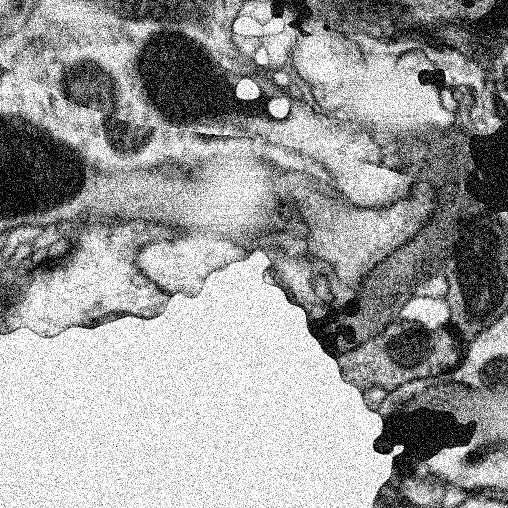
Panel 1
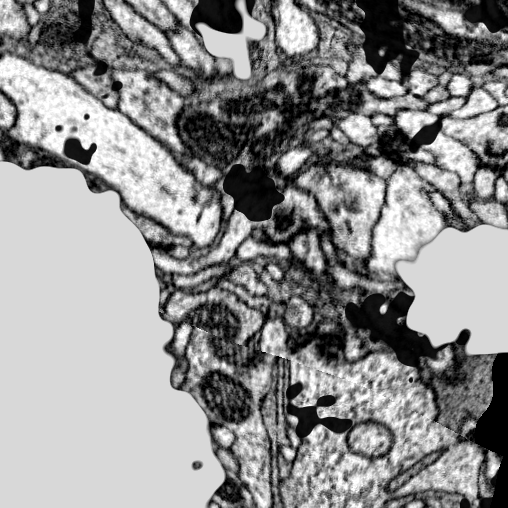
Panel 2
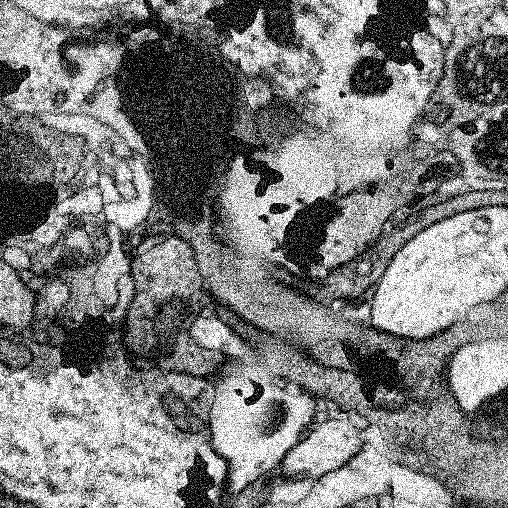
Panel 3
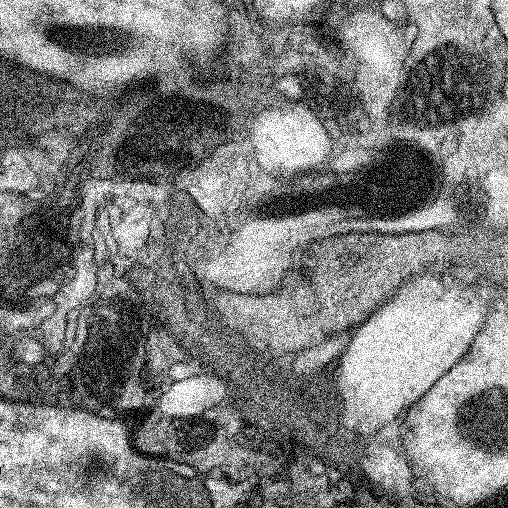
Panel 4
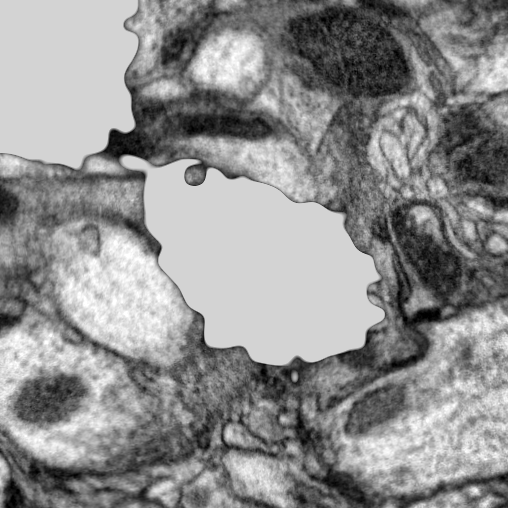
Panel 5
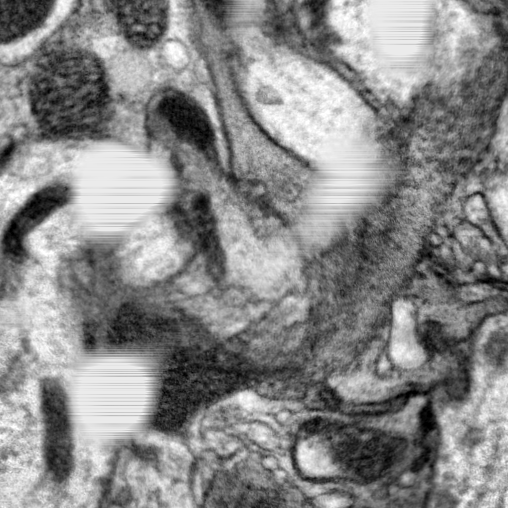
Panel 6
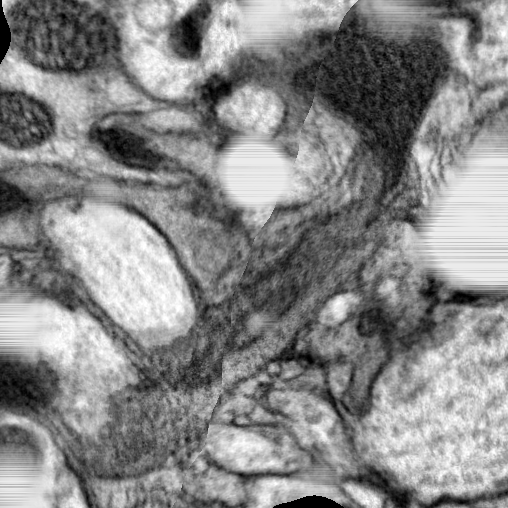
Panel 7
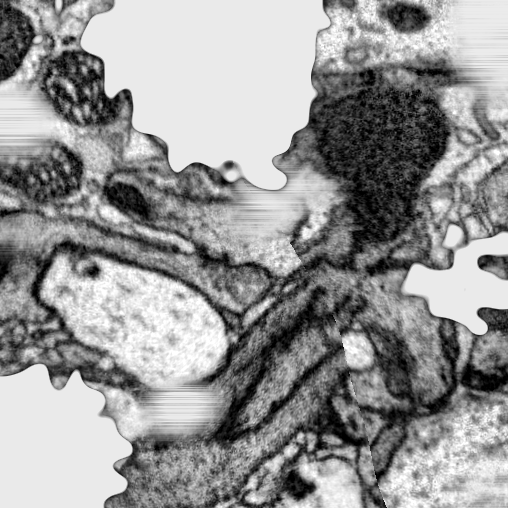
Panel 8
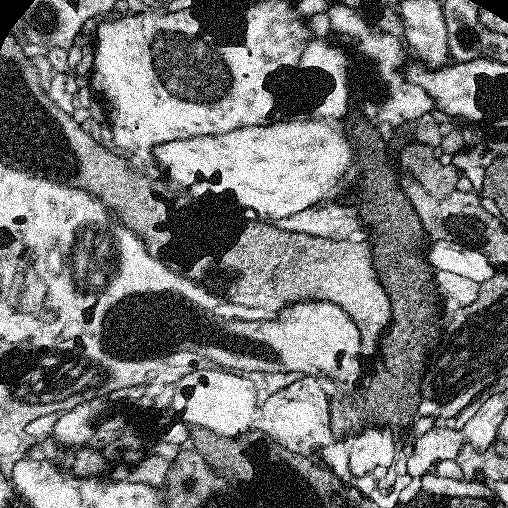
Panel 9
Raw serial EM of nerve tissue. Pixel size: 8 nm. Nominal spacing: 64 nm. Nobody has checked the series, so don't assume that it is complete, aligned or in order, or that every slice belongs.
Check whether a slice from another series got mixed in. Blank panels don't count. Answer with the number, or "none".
2

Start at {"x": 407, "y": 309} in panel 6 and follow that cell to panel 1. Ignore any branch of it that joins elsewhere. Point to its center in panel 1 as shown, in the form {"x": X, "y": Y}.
{"x": 434, "y": 313}

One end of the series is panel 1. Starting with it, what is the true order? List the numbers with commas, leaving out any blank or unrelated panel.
1, 9, 4, 5, 6, 7, 8, 3

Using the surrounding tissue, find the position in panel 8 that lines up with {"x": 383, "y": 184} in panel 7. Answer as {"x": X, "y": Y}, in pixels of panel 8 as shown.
{"x": 382, "y": 231}

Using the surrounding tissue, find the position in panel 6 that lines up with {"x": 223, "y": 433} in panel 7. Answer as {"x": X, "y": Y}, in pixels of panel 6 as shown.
{"x": 488, "y": 183}

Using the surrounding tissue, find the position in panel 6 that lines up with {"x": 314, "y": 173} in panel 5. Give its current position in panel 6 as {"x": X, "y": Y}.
{"x": 269, "y": 323}

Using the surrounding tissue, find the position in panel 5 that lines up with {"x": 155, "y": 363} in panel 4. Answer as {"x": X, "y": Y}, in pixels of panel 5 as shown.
{"x": 391, "y": 272}

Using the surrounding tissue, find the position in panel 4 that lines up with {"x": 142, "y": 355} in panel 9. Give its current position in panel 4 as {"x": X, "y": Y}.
{"x": 378, "y": 150}

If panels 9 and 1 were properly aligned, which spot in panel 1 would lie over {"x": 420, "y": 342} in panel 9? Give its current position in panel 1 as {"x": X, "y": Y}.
{"x": 439, "y": 227}

